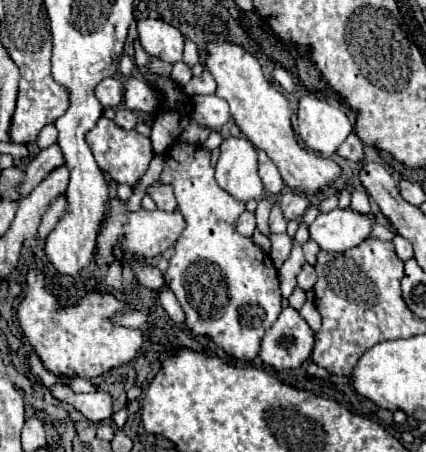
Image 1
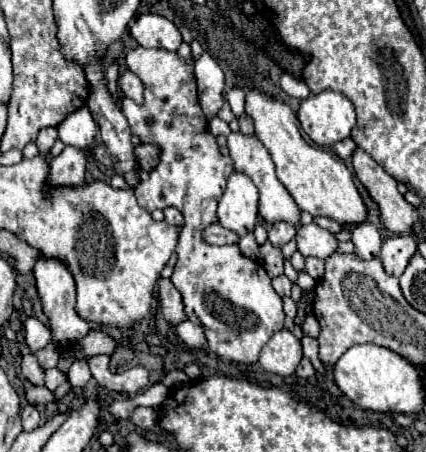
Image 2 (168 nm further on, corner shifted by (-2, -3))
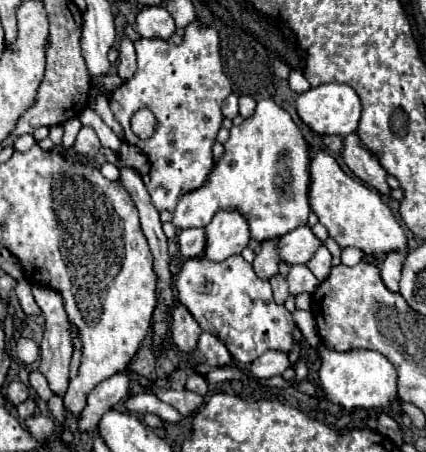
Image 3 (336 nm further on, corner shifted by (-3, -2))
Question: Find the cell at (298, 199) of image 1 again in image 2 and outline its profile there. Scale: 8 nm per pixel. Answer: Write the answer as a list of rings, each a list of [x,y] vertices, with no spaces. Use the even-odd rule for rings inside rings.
[[[277,222],[277,224],[271,224],[271,228],[269,228],[269,240],[271,240],[275,246],[283,246],[283,244],[289,242],[295,234],[297,234],[297,226],[295,226],[295,224]]]

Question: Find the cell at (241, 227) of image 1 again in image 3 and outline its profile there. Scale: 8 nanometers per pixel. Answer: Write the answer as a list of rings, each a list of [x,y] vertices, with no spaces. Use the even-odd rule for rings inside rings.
[[[186,229],[178,233],[178,249],[182,259],[200,257],[206,245],[206,233],[204,229]]]

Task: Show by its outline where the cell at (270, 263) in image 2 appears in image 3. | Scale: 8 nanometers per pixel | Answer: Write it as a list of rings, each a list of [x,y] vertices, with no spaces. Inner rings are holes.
[[[274,275],[270,279],[270,285],[272,285],[272,291],[274,291],[274,301],[284,305],[286,299],[288,299],[288,283],[286,283],[286,279],[282,275]]]

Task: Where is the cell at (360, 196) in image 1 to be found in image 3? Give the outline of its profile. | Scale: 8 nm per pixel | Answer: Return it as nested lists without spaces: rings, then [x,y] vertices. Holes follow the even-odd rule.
[[[348,247],[348,249],[344,249],[344,251],[342,251],[342,263],[344,263],[344,265],[348,265],[348,267],[358,265],[362,259],[364,259],[364,253],[362,253],[362,251],[358,251],[356,247]]]

